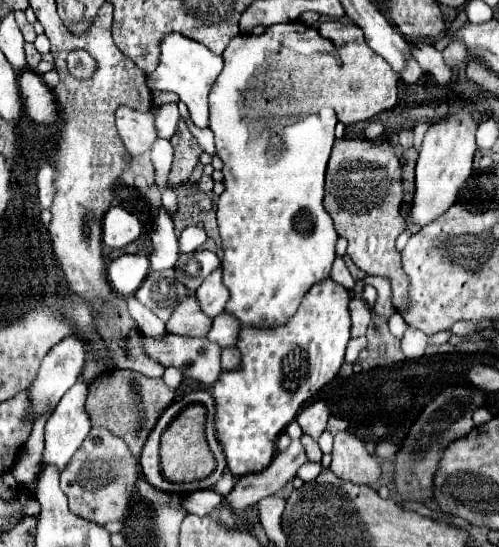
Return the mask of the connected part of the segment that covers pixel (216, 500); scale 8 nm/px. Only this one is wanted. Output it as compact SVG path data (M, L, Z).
M204 489L204 491L194 491L190 493L182 507L188 511L188 513L194 513L194 515L208 515L212 509L216 509L218 505L222 503L222 495L214 493L212 489Z

